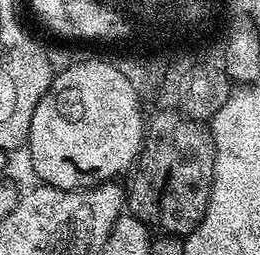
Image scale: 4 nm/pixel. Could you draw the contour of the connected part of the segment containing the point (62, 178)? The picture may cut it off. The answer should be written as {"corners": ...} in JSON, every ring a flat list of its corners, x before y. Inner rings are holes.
{"corners":[[86,59,77,61,70,68,55,74,50,88,44,93,40,105,32,113,30,126,30,163,47,187,59,187,65,191,80,191,84,187,95,187,98,183,117,180,135,166,142,153,144,142,144,119,138,105,140,95,134,91,124,73,120,73,114,61,109,59]]}

